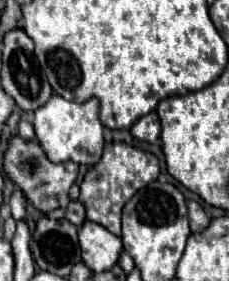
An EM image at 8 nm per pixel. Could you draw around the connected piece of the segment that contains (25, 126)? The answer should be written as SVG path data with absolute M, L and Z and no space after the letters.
M21 113L21 121L19 121L19 135L23 139L33 139L35 133L33 133L33 125L29 121L29 115L27 113Z

